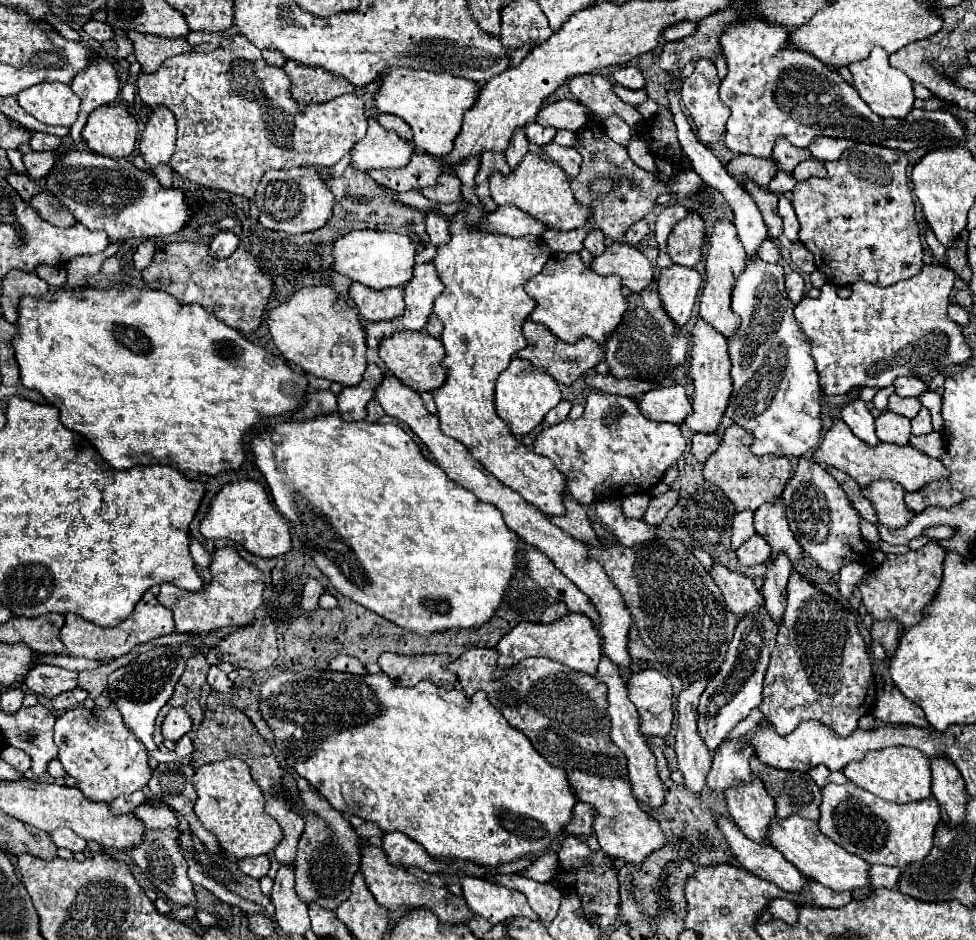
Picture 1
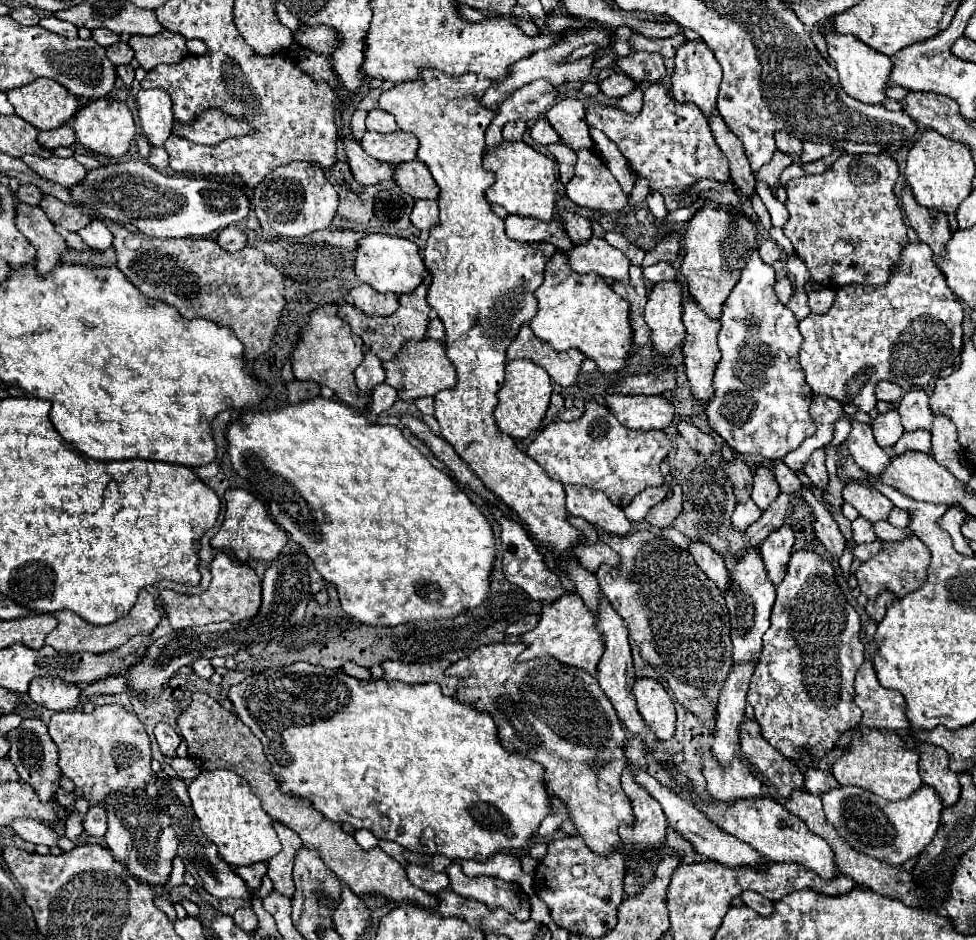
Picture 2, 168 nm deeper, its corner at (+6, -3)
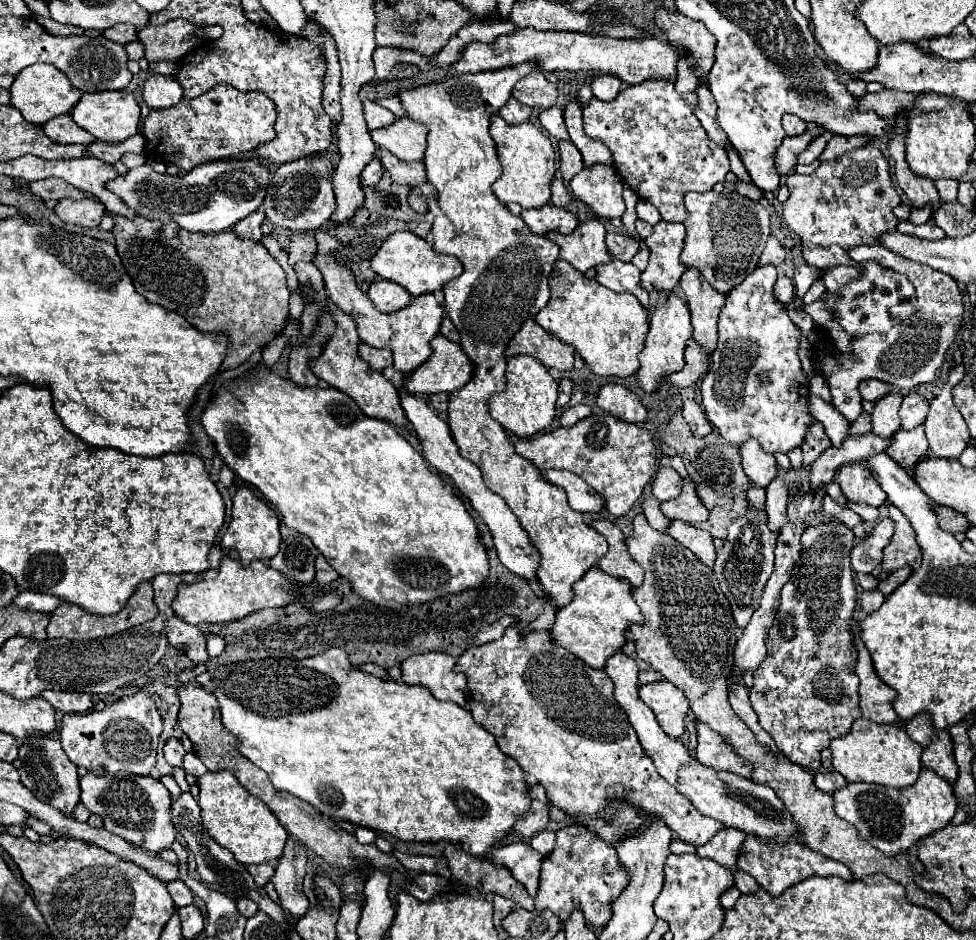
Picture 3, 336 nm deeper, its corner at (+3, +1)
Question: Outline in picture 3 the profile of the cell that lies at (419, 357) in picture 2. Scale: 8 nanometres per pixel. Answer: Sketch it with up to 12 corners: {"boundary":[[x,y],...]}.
{"boundary":[[437,334],[433,354],[405,374],[409,394],[455,392],[473,364],[457,342]]}

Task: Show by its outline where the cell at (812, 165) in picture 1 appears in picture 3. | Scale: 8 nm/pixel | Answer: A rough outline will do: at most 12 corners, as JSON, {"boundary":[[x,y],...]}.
{"boundary":[[831,136],[821,162],[831,162],[869,142],[867,136]]}

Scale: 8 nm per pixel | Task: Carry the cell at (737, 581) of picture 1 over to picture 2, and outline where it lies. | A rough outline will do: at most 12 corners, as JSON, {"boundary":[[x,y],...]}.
{"boundary":[[692,542],[688,550],[696,564],[726,590],[730,572],[722,556],[708,544]]}

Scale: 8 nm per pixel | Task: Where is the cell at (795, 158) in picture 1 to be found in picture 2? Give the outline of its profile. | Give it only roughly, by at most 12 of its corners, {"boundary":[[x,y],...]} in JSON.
{"boundary":[[776,132],[776,146],[798,162],[802,142],[796,136]]}

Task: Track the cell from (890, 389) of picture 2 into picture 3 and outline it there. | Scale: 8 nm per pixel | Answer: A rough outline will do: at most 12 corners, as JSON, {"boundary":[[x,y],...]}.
{"boundary":[[881,380],[861,382],[861,396],[871,402],[887,396],[891,386]]}

